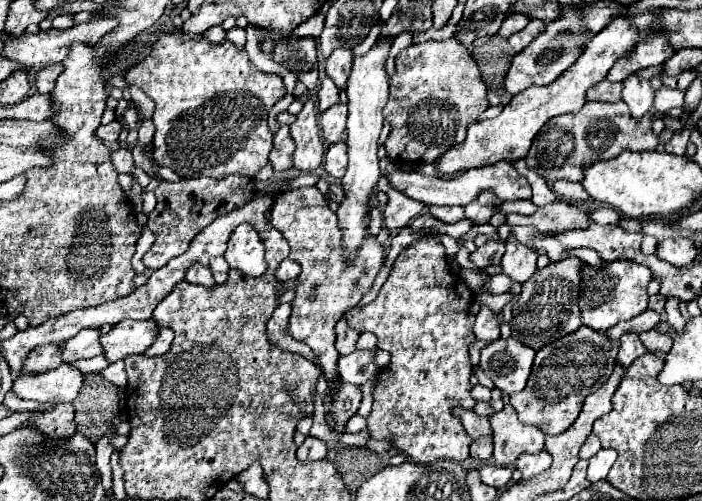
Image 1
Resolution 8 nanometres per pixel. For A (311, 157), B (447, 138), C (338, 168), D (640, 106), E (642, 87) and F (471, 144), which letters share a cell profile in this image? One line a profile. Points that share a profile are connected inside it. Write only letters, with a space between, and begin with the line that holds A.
A
B
C
D E
F

